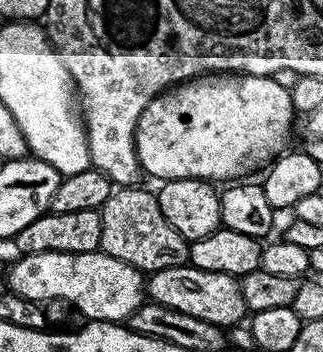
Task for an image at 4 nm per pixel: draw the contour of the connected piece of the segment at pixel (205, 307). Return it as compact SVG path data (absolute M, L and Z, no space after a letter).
M191 263L149 273L146 294L155 304L180 310L180 314L192 314L192 318L212 322L212 326L223 330L231 330L230 328L236 327L242 319L243 323L248 316L239 277L216 270L200 270Z

